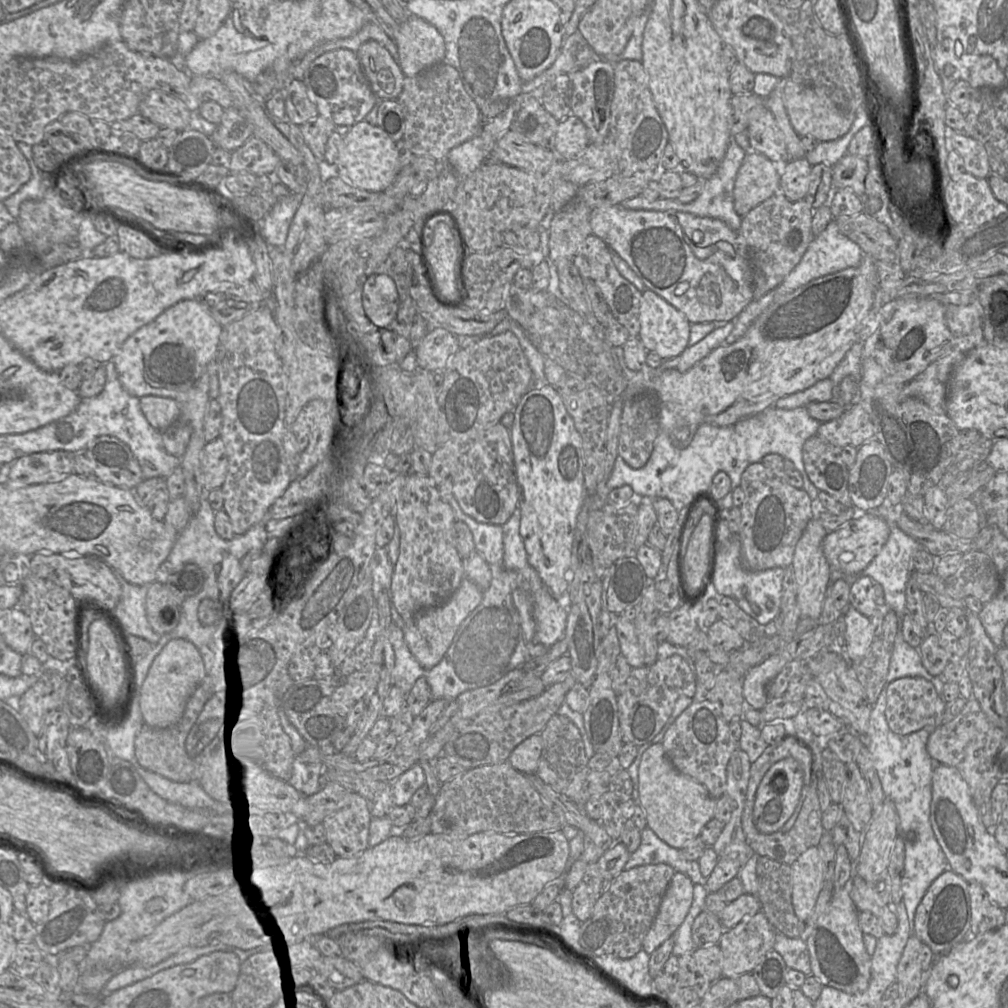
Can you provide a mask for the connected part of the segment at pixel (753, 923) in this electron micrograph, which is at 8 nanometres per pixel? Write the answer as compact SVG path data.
M762 911L748 917L731 929L724 930L718 945L722 954L722 976L737 978L751 973L768 951L773 949L776 931Z

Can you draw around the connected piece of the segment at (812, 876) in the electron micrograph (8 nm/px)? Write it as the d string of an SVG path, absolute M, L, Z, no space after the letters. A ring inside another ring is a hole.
M810 847L791 865L791 900L796 917L805 922L811 915L823 885L820 851Z

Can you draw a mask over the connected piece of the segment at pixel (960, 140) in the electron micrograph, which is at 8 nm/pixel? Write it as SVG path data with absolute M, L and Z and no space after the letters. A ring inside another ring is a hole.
M953 129L950 131L950 136L952 148L963 158L966 172L977 178L988 179L991 169L985 145Z

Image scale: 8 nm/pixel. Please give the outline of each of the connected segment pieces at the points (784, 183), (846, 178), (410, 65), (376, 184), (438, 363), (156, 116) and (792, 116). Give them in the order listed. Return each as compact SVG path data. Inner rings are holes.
M805 157L789 161L778 169L780 191L785 197L796 202L806 197L810 186L812 166Z
M847 153L833 166L833 188L846 189L858 196L863 195L868 171L866 159Z
M411 15L399 25L393 41L398 51L398 64L406 77L444 62L444 38L422 18Z
M362 120L350 127L339 145L336 166L340 178L350 186L373 192L388 189L399 172L399 159L394 142L378 125Z
M443 328L429 331L415 349L418 369L443 371L459 350L459 337Z
M162 90L149 91L139 105L139 113L161 128L189 129L191 111L183 101Z
M789 77L782 80L782 97L790 123L800 136L811 136L818 142L833 141L851 128L855 113L839 108L821 89L800 84Z

